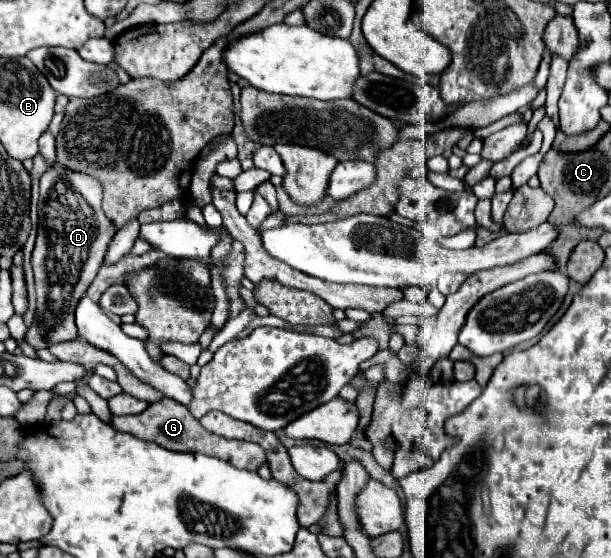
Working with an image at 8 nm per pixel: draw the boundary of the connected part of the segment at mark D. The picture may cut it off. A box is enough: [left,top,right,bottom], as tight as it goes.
[26,162,118,350]

